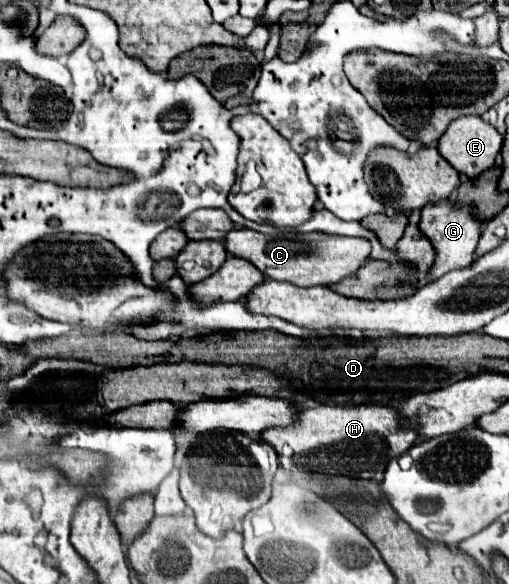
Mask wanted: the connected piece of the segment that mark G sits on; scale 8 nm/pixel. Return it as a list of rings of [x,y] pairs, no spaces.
[[[443,201],[437,205],[425,205],[421,209],[419,229],[433,243],[433,249],[435,249],[435,261],[427,273],[427,281],[439,279],[451,269],[463,269],[463,267],[473,263],[475,247],[477,247],[477,241],[481,237],[481,223],[473,217],[473,209],[469,209],[469,207],[457,209],[449,201]]]

